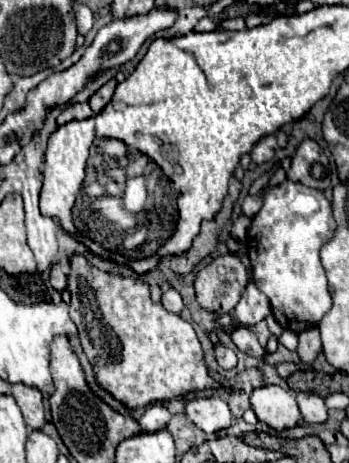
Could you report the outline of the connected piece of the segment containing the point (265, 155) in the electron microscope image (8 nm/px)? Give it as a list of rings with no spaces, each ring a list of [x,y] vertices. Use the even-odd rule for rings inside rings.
[[[268,135],[268,137],[260,139],[260,141],[254,145],[250,157],[252,157],[253,162],[260,165],[272,161],[272,159],[274,159],[274,153],[276,153],[276,137],[274,137],[274,135]]]

